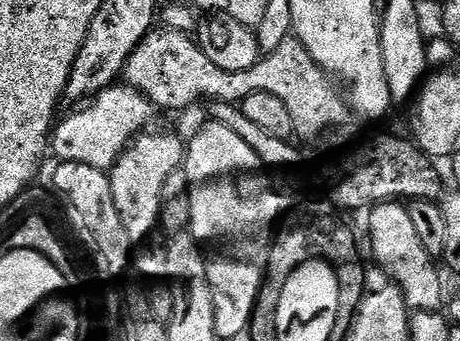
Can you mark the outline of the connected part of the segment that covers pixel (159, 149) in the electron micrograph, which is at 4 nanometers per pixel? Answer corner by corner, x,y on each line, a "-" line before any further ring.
166,130
143,132
122,151
113,168
109,170
112,184
112,200
116,200
116,212
120,212
120,220
124,220
124,228
128,232
131,247
138,248
154,233
160,230
160,192
164,188
164,180
172,172
176,172
186,157
186,146
174,134

